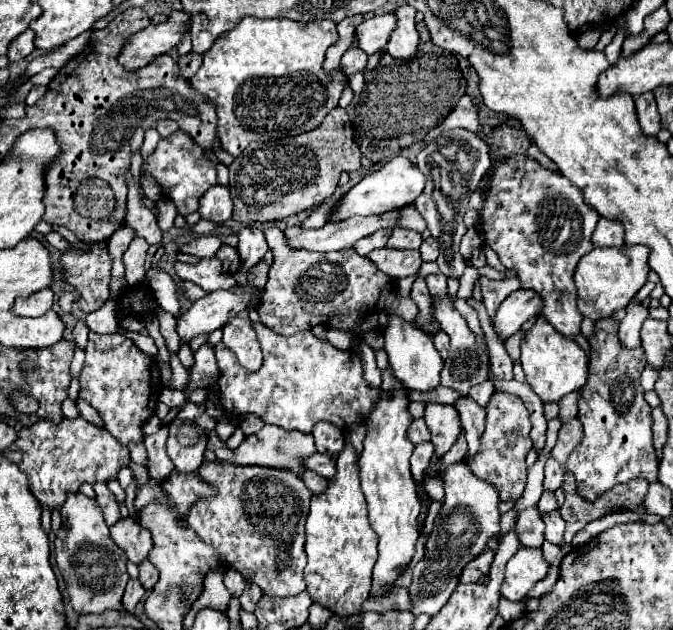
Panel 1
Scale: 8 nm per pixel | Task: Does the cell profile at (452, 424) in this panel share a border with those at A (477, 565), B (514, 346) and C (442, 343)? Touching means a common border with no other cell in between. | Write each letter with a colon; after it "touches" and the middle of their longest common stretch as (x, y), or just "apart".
A: apart
B: apart
C: apart

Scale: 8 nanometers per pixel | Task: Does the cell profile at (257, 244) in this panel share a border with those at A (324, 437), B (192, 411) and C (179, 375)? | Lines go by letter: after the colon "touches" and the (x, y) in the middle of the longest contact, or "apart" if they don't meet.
A: apart
B: apart
C: apart

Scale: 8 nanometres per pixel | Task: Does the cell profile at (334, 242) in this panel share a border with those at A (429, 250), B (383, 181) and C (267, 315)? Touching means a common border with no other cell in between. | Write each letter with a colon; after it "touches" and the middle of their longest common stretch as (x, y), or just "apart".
A: apart
B: touches (363, 215)
C: touches (309, 249)

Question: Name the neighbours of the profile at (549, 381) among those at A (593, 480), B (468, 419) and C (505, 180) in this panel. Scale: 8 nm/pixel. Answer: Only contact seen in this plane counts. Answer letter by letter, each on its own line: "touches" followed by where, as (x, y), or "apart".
A: touches (588, 374)
B: apart
C: touches (555, 328)

